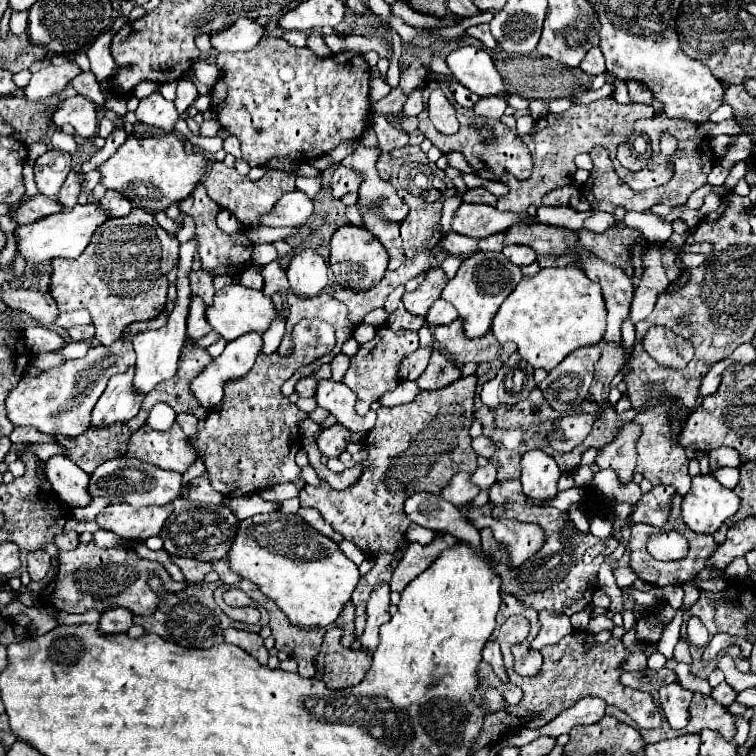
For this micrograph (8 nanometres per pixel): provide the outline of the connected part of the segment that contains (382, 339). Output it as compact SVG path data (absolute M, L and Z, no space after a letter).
M379 327L377 333L381 333L381 335L375 335L373 341L361 345L359 351L355 353L355 357L351 357L351 365L349 365L349 369L347 369L345 377L343 377L343 383L347 387L351 387L355 391L355 395L357 395L355 413L361 415L361 417L371 409L373 401L377 401L383 393L393 391L401 383L401 379L397 375L399 363L407 355L411 355L413 351L419 349L419 337L413 331L407 331L407 329L391 331L389 327Z

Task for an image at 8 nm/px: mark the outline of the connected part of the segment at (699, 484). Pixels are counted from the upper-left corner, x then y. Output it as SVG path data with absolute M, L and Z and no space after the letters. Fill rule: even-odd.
M695 475L681 503L683 521L695 533L715 533L737 509L737 495L723 487L713 475Z

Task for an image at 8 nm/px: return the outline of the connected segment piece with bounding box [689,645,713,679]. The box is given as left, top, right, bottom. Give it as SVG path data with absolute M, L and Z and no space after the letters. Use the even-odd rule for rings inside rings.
M690 645L689 649L690 649L690 653L692 656L692 662L690 664L690 671L692 674L694 674L697 677L700 677L702 679L707 679L708 676L712 673L713 668L711 668L710 666L705 666L702 662L702 653L703 653L703 649L704 647L696 647Z

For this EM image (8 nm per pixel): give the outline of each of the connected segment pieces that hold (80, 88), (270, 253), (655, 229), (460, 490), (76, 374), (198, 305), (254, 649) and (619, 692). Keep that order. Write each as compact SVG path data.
M81 73L81 75L77 75L77 79L73 79L71 85L75 87L75 91L79 95L91 99L95 105L103 105L105 95L99 91L99 83L97 83L93 73Z
M257 245L257 247L253 249L251 263L253 263L255 267L261 267L261 265L267 265L267 263L271 263L271 261L275 261L275 259L277 259L277 251L275 251L273 245Z
M629 211L629 213L625 215L623 223L629 225L629 227L639 227L639 231L643 231L643 235L647 237L647 241L653 243L653 245L661 245L661 243L667 241L669 235L673 233L671 223L661 221L661 219L657 219L655 215L643 215L643 213Z
M457 473L449 481L449 485L441 491L441 499L461 507L467 501L471 501L477 493L479 493L479 489L469 481L469 473Z
M119 339L111 347L103 345L91 347L85 357L65 361L57 367L41 371L35 377L23 375L17 387L13 387L13 391L9 391L5 399L7 417L11 419L13 425L31 425L41 433L77 437L87 431L89 413L97 399L101 397L101 393L105 391L109 377L115 373L125 373L133 365L135 365L133 345Z
M191 295L189 301L189 315L187 315L187 335L191 339L201 339L211 331L207 319L205 319L205 303L201 297Z
M225 629L223 631L223 639L225 643L231 643L231 645L237 645L241 649L245 649L249 655L253 655L261 665L267 665L267 649L263 647L263 639L255 633L249 633L249 631L243 631L243 629Z
M521 615L509 617L505 623L501 625L499 633L497 633L497 641L501 645L501 653L503 653L503 661L509 673L509 681L513 685L517 685L523 691L523 699L509 707L509 713L513 713L515 717L527 717L529 711L537 713L537 719L531 719L527 723L527 727L543 727L545 723L549 723L555 715L559 715L561 711L565 711L567 707L575 705L581 697L593 695L593 697L601 697L607 705L615 705L621 711L625 711L627 715L631 715L631 719L643 727L643 729L657 729L661 727L663 719L661 713L653 701L651 695L645 695L643 691L625 687L619 683L619 663L625 659L625 655L629 655L627 649L623 645L620 638L612 637L607 643L597 643L595 637L587 631L573 631L571 635L565 635L565 639L561 639L561 643L557 645L547 645L541 649L543 653L543 667L537 675L533 677L521 677L513 671L513 661L511 661L511 645L515 641L523 641L529 629L529 621Z

